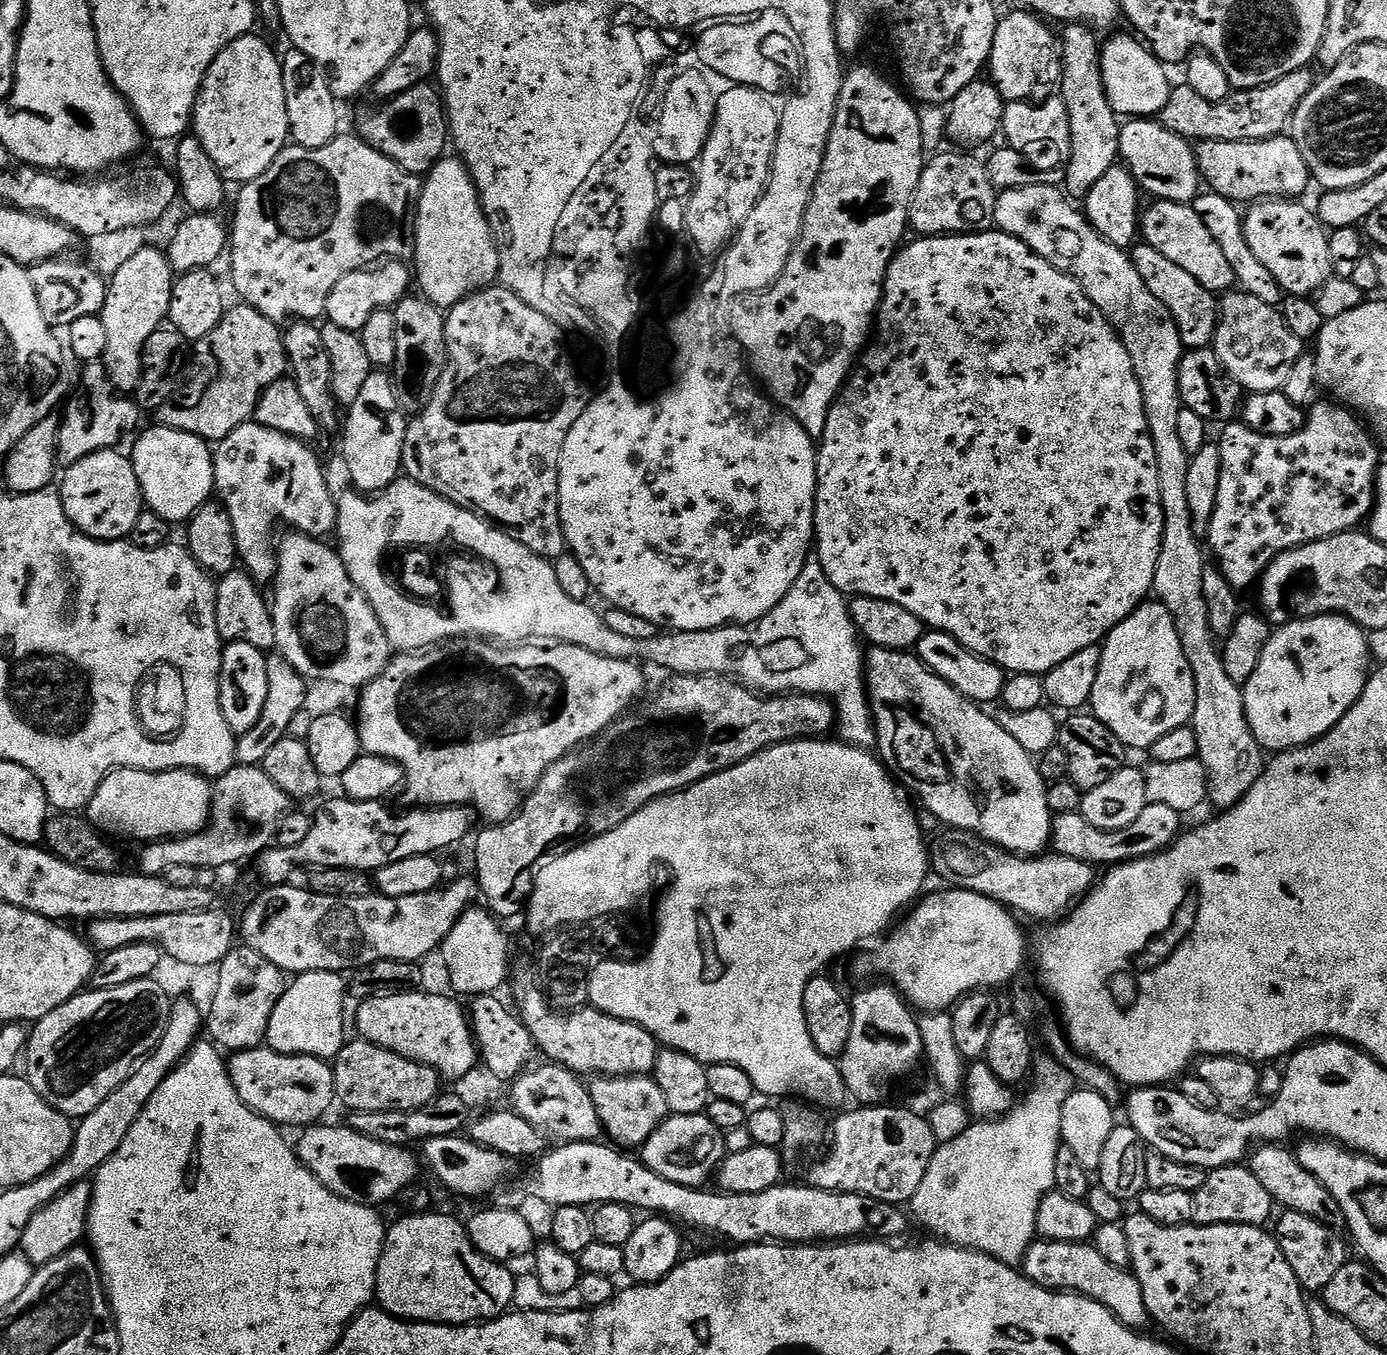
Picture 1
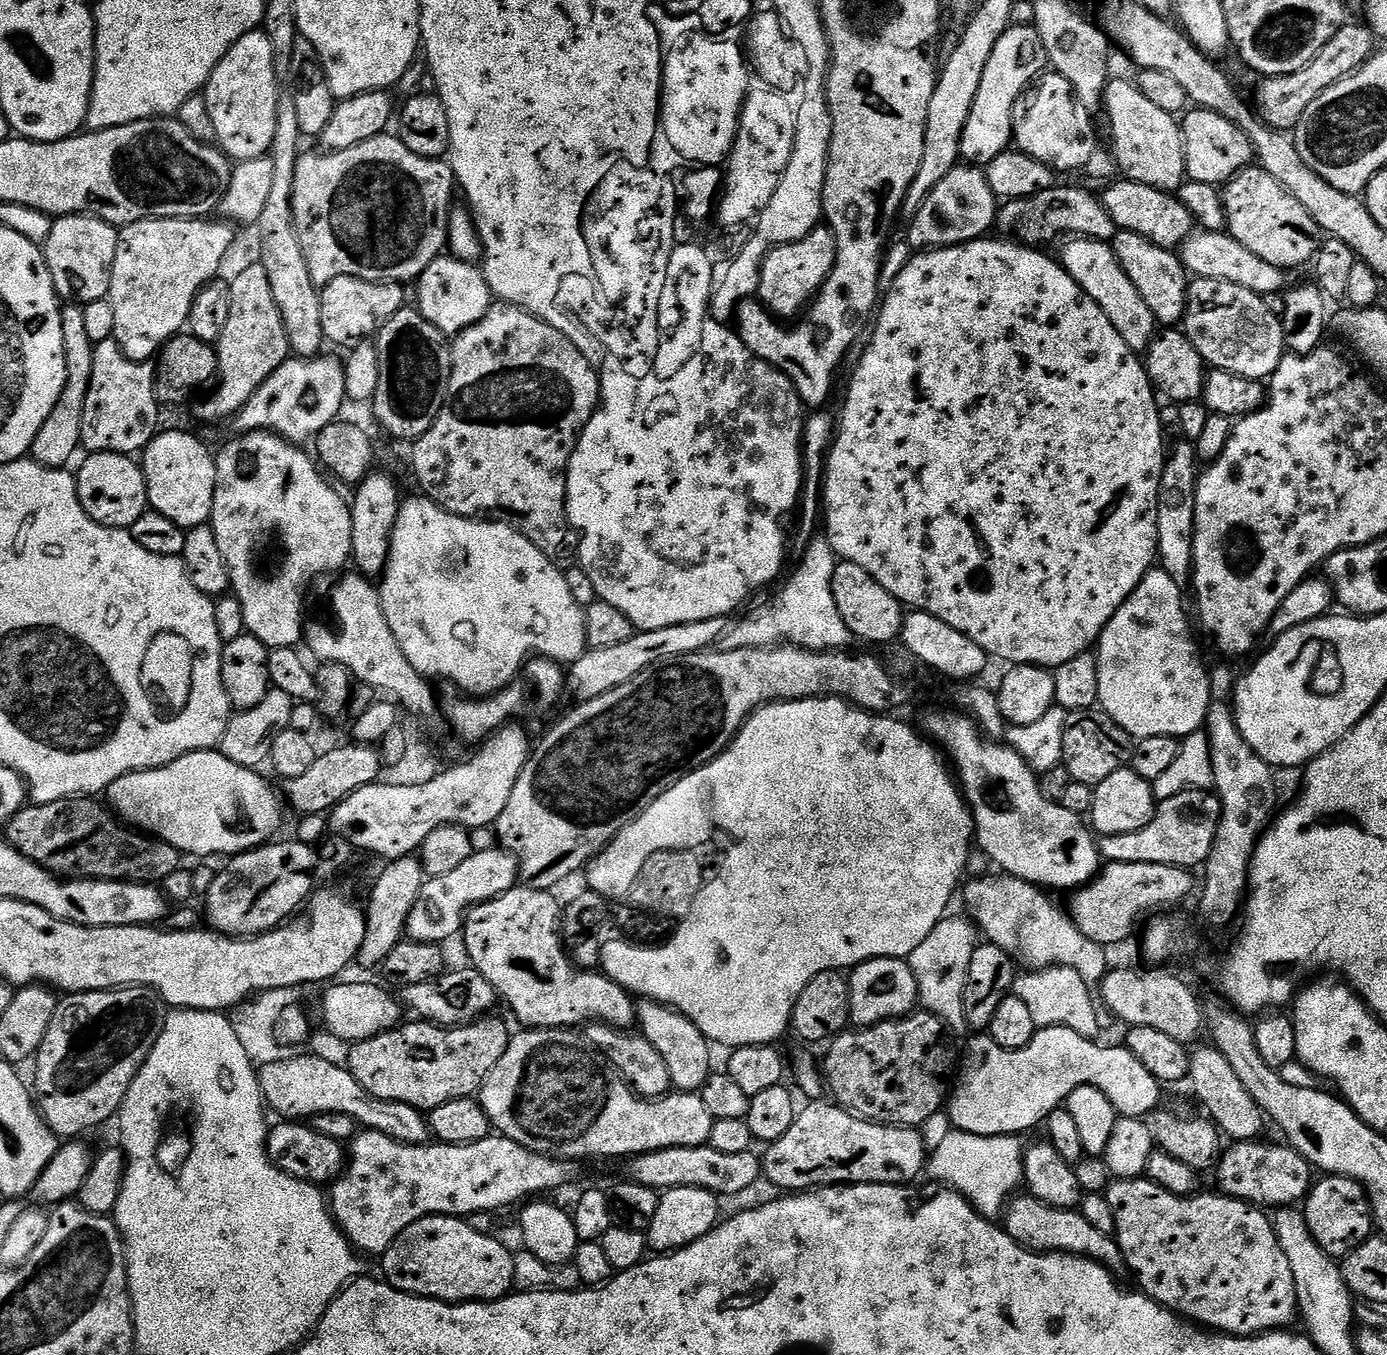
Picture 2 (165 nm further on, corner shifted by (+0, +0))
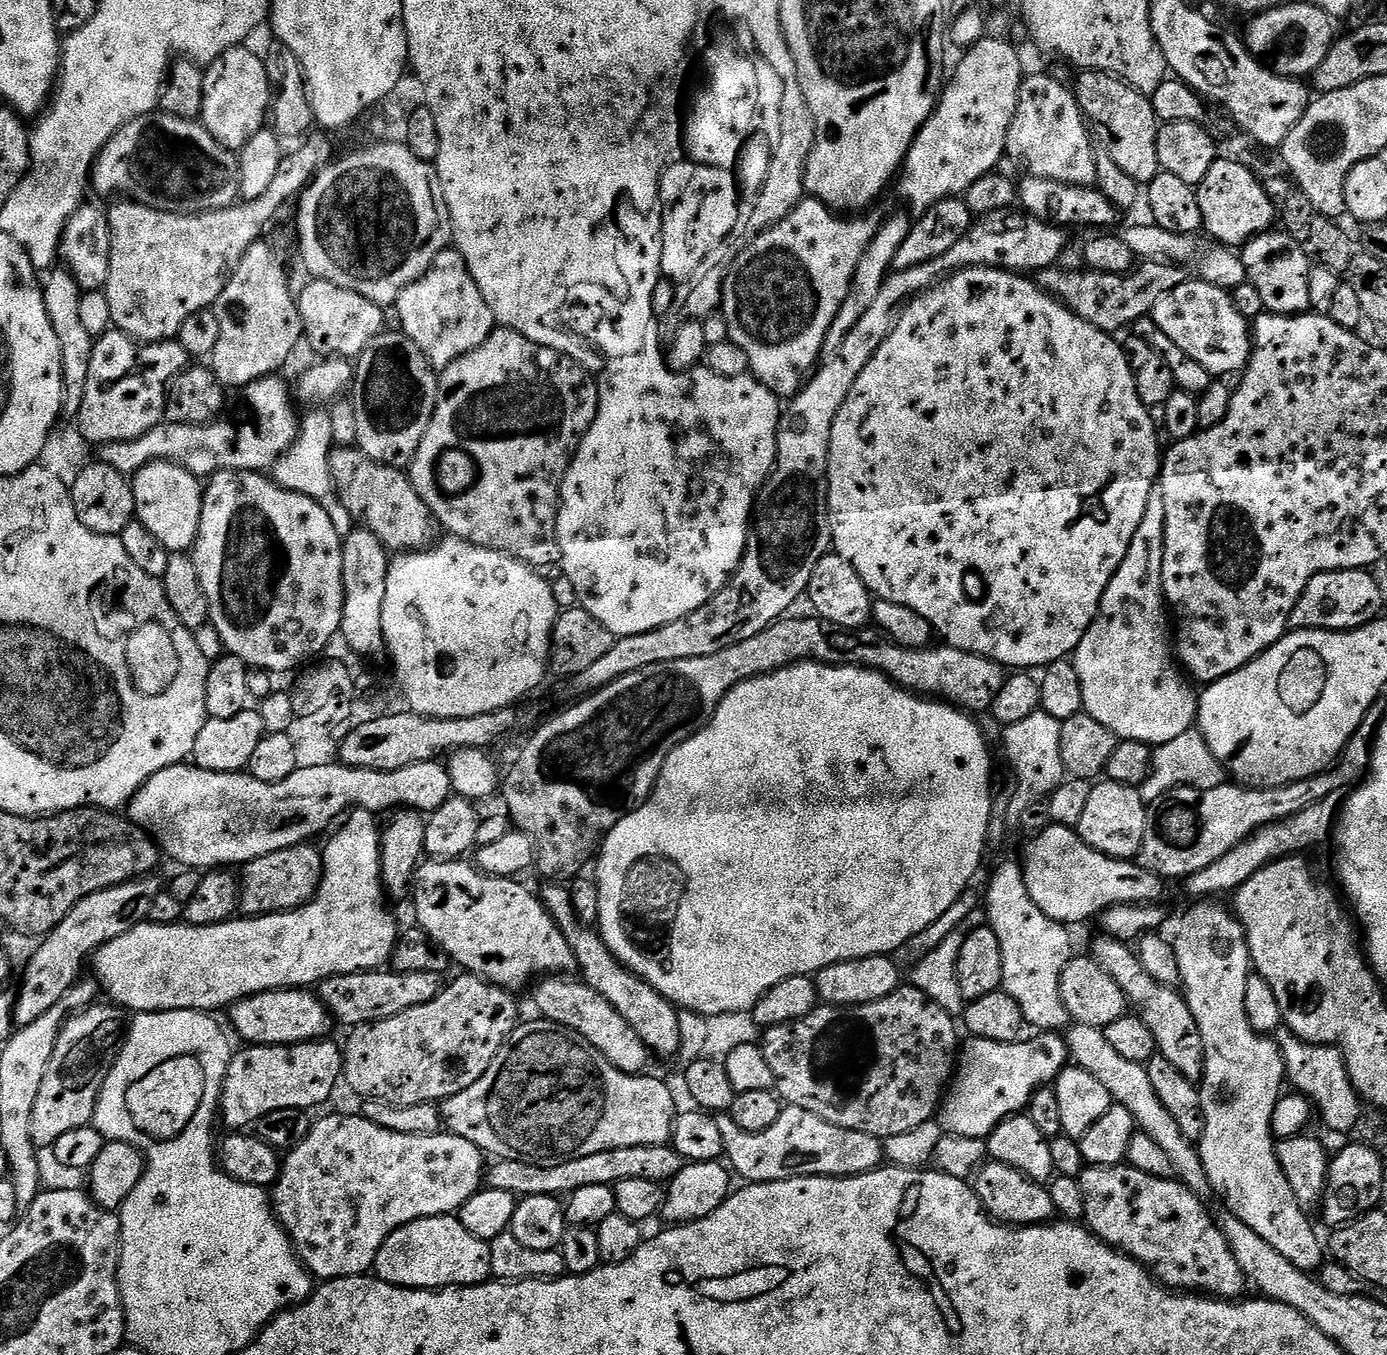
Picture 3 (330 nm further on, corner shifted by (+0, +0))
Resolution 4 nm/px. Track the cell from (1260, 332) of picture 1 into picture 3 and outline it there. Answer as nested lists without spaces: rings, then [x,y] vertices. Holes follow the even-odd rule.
[[[1199,278],[1185,279],[1182,286],[1170,290],[1166,298],[1162,298],[1154,306],[1151,318],[1170,338],[1182,346],[1182,350],[1198,366],[1202,366],[1213,377],[1228,378],[1231,372],[1243,373],[1252,357],[1252,330],[1250,321],[1238,314],[1236,307],[1231,302],[1231,297],[1225,289],[1206,283]]]

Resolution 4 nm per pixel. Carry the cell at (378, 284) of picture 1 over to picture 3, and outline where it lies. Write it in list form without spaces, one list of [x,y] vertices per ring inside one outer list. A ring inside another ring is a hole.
[[[315,278],[309,279],[304,289],[299,289],[298,303],[300,317],[304,323],[304,336],[312,343],[312,348],[324,358],[356,358],[367,350],[370,342],[385,331],[385,309],[381,305],[370,302],[370,298],[362,298],[362,294],[354,294],[354,290],[346,290],[334,282],[326,282]]]

